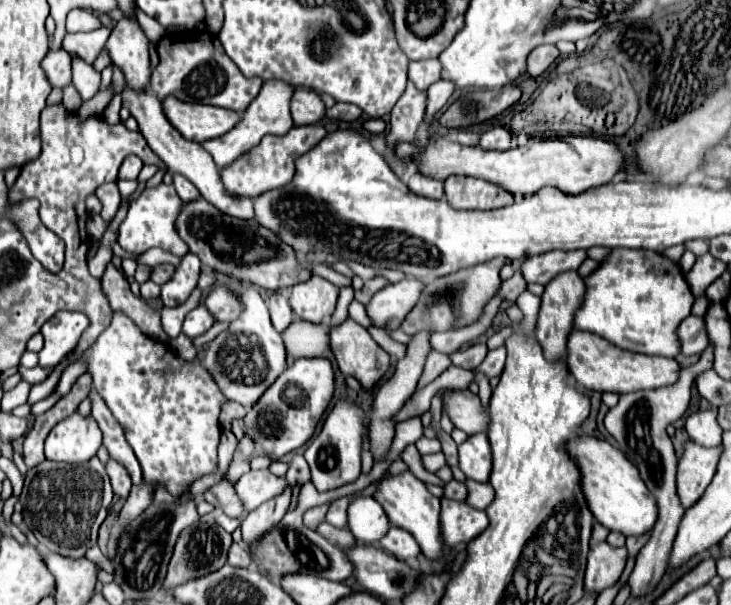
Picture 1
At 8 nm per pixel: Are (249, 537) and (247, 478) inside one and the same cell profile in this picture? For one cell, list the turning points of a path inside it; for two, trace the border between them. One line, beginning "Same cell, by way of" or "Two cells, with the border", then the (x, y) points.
Two cells, with the border (248, 513), (257, 509), (262, 503), (278, 497), (289, 486)

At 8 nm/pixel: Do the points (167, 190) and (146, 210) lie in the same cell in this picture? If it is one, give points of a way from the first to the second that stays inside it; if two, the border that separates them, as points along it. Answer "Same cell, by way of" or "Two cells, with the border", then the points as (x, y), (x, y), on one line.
Same cell, by way of (156, 199)

